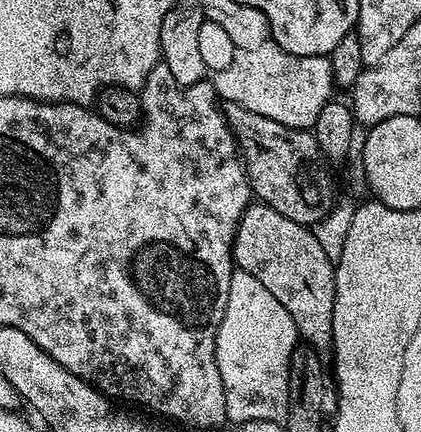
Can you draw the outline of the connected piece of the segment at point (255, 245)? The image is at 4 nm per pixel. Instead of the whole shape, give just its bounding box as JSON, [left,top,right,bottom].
[233,202,336,353]

